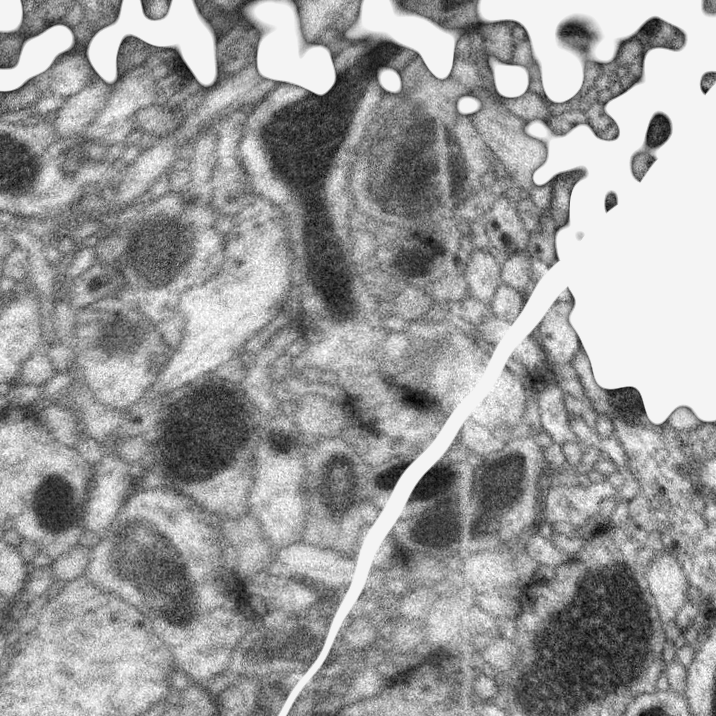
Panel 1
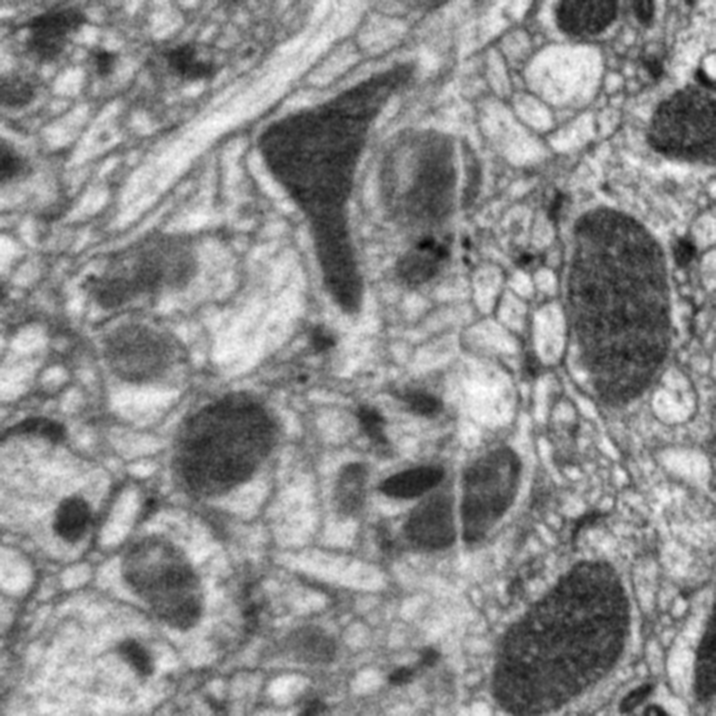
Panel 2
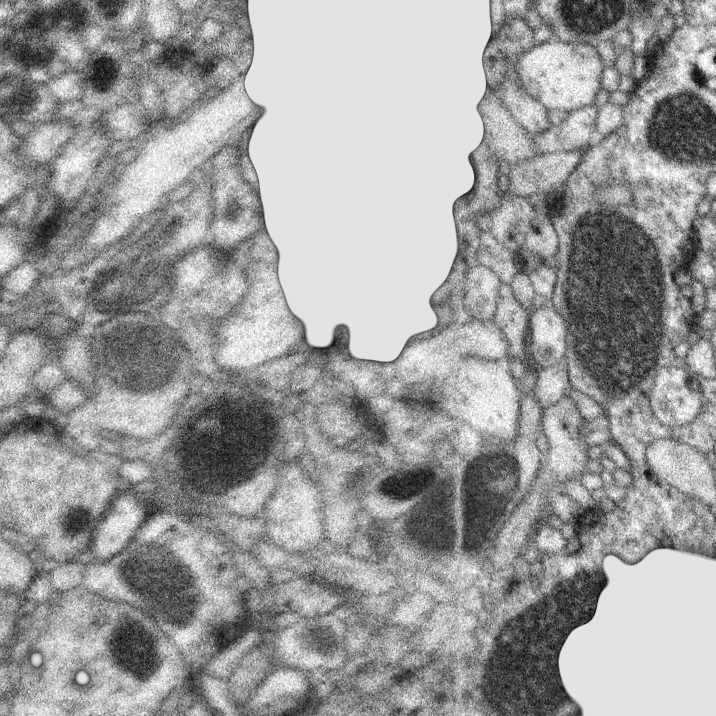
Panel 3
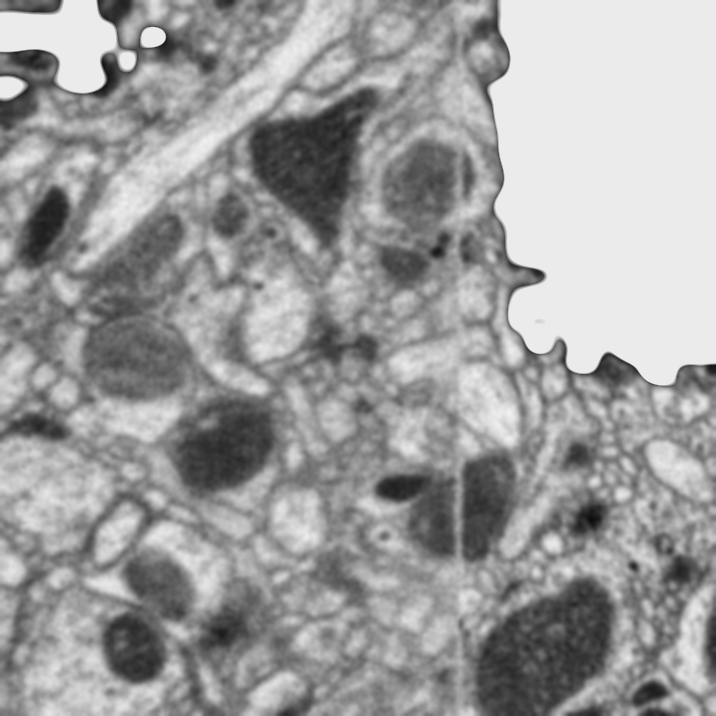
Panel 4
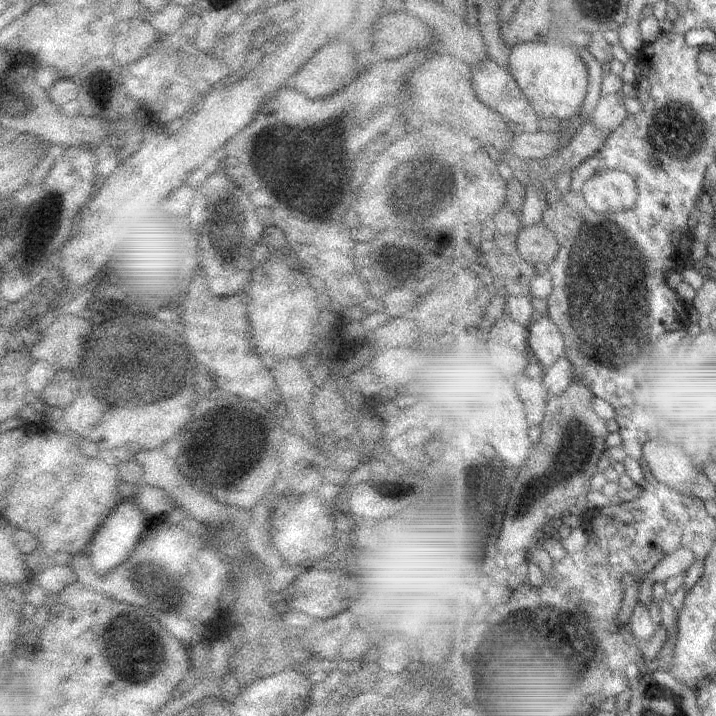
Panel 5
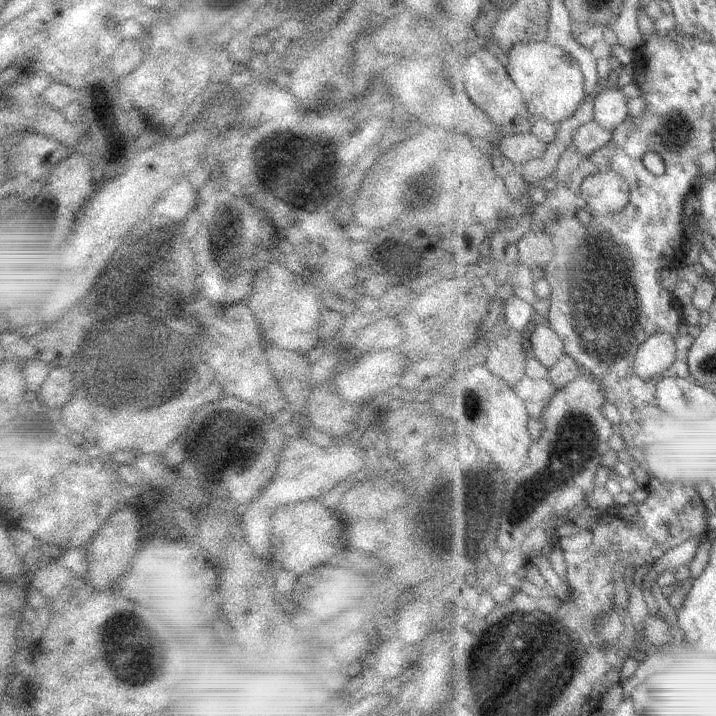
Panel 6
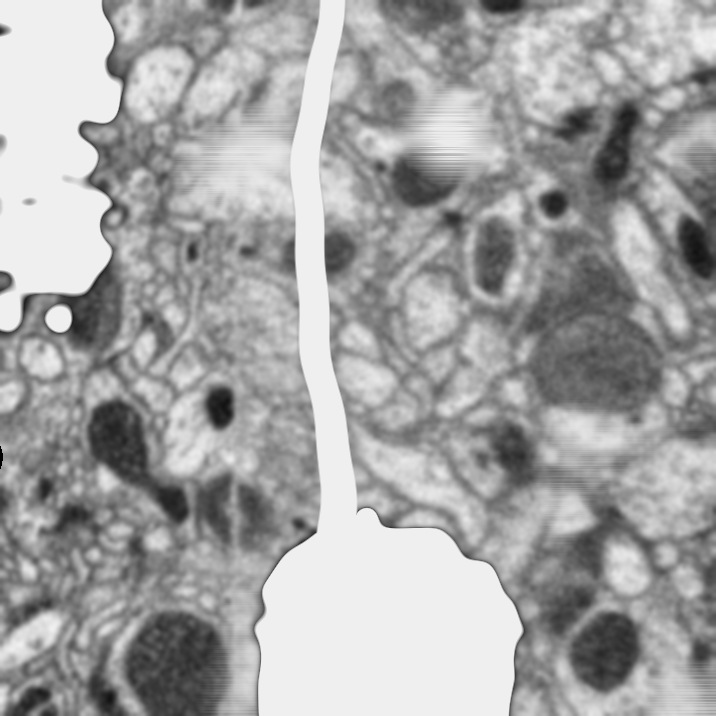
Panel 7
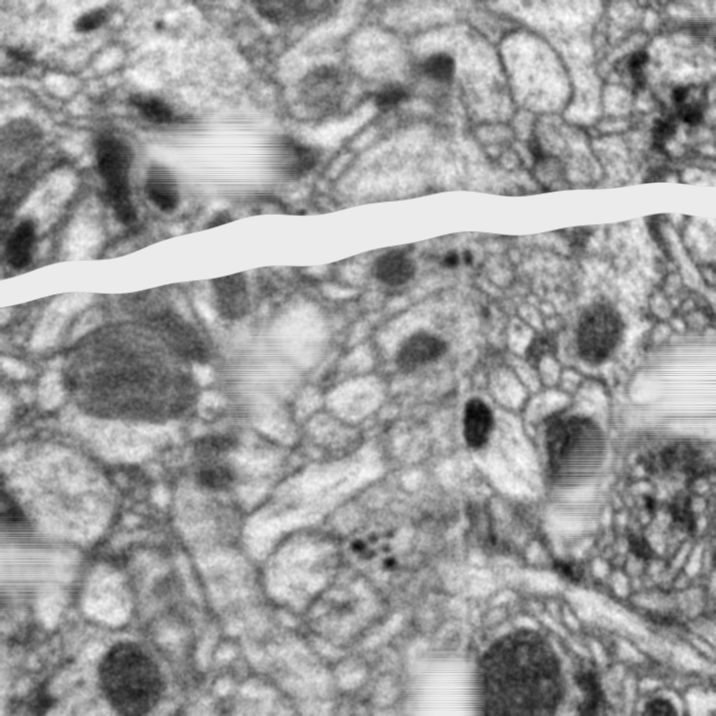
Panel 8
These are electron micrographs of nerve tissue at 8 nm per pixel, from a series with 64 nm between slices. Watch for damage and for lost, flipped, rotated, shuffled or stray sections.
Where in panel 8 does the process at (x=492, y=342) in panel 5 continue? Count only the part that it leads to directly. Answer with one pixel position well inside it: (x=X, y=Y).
(x=510, y=392)

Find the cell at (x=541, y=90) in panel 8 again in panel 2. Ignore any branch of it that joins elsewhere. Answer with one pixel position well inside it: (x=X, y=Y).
(x=567, y=75)

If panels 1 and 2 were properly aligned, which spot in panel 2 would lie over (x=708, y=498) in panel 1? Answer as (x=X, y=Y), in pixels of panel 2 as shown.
(x=692, y=487)

